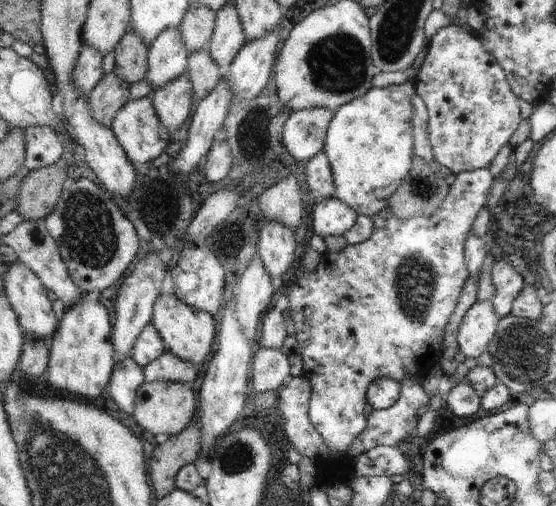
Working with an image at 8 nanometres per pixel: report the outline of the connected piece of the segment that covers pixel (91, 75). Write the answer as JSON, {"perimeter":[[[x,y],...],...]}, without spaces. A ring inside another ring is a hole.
{"perimeter":[[[85,44],[81,48],[81,58],[78,59],[78,68],[74,72],[74,84],[82,90],[82,94],[89,92],[98,86],[105,76],[102,68],[104,54],[98,52],[98,48],[92,48]]]}

